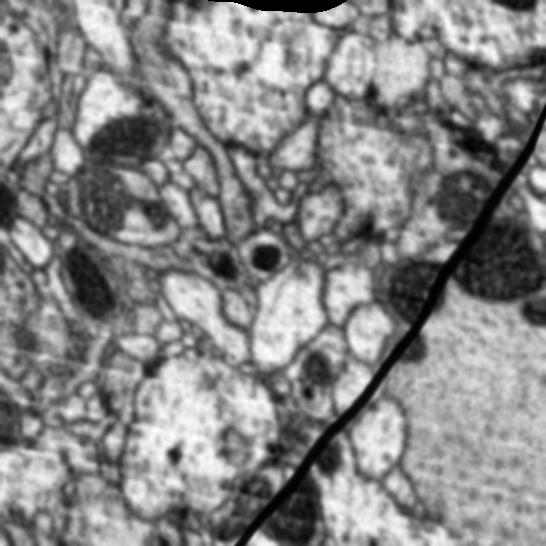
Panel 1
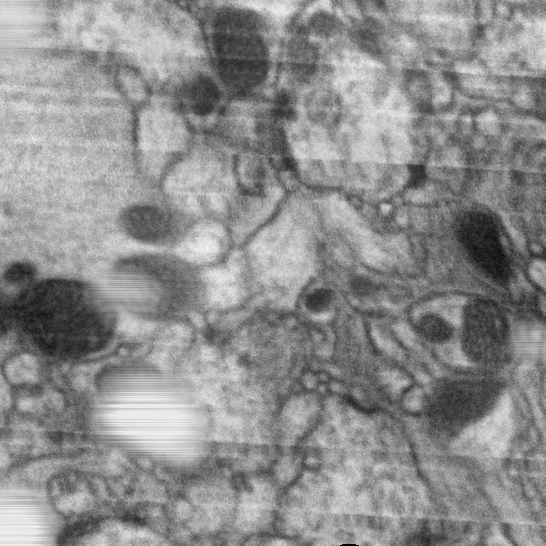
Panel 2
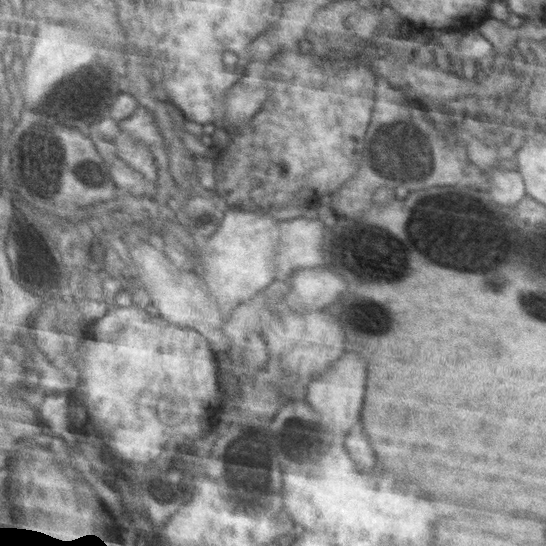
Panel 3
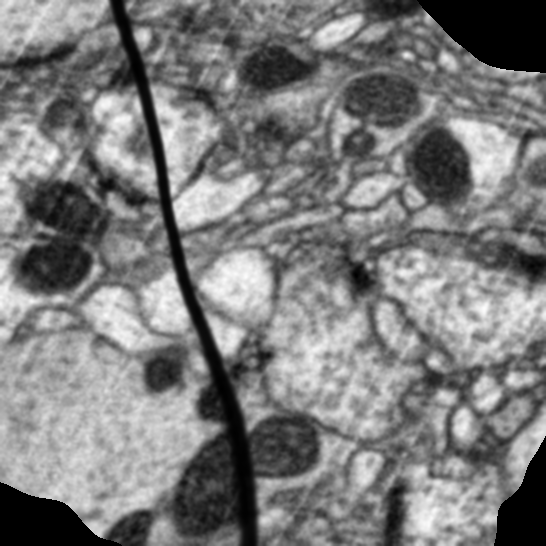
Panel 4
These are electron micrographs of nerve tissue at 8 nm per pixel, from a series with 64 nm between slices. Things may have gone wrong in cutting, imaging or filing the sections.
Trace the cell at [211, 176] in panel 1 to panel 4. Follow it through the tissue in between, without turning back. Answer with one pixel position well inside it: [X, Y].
[360, 224]

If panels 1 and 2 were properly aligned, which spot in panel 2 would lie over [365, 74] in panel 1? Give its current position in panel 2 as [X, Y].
[245, 495]

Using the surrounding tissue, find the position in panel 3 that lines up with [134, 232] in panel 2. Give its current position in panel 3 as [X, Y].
[376, 309]

